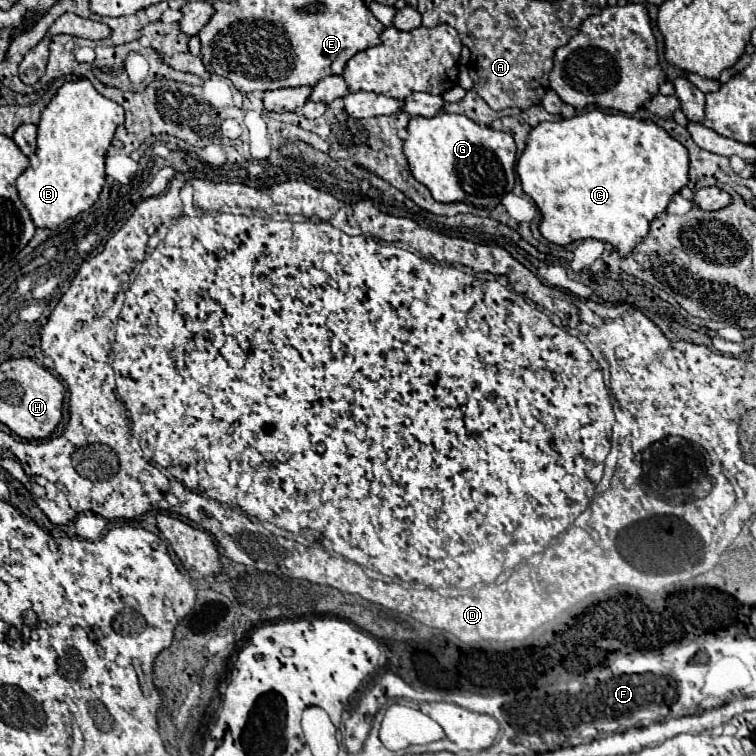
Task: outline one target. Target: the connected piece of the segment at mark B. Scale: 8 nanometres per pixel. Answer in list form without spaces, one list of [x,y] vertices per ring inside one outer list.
[[[85,78],[57,90],[37,124],[37,148],[29,156],[29,168],[15,184],[35,228],[57,228],[97,202],[105,184],[105,152],[123,116],[123,108],[101,96]]]

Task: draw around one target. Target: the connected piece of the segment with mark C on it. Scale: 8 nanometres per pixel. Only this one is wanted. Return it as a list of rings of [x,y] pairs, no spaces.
[[[589,110],[569,120],[537,124],[527,138],[527,146],[517,160],[517,174],[523,192],[541,212],[539,232],[545,240],[569,246],[575,240],[595,238],[609,242],[625,258],[649,234],[651,220],[661,214],[669,200],[687,186],[687,150],[653,122],[627,114],[605,114]]]

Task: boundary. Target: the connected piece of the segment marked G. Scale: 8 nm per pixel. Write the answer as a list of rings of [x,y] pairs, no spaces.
[[[437,114],[433,118],[423,118],[423,116],[413,116],[409,120],[407,126],[407,140],[403,146],[403,154],[407,156],[411,174],[415,176],[417,182],[421,182],[423,186],[429,188],[431,196],[437,202],[465,202],[465,204],[473,204],[477,208],[485,208],[485,210],[493,210],[505,194],[509,194],[513,190],[515,184],[515,140],[511,134],[507,132],[497,132],[489,126],[481,126],[473,120],[469,120],[463,114]]]

